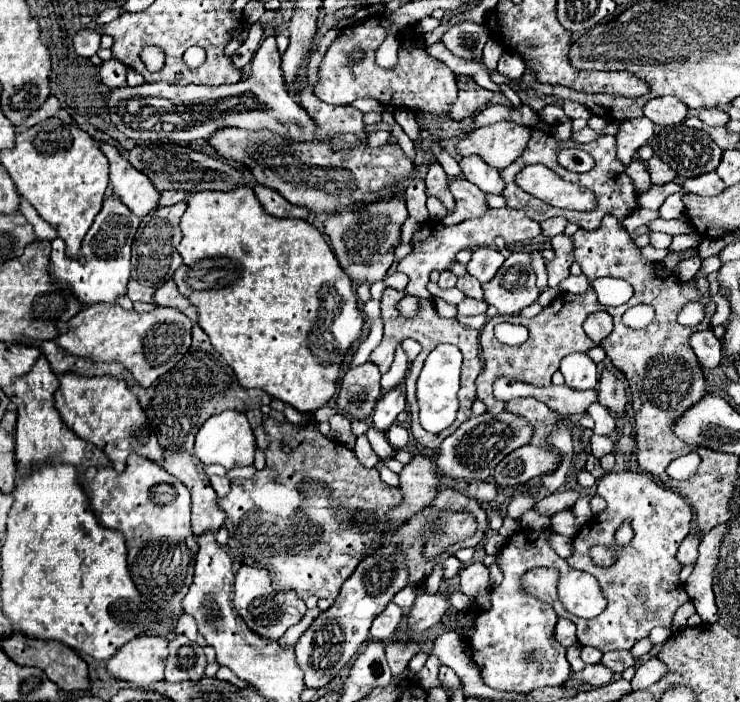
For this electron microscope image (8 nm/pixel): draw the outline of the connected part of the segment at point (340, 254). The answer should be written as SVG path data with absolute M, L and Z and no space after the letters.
M402 197L380 199L360 211L346 211L324 221L324 231L330 239L334 255L354 285L382 281L394 261L394 247L400 243L400 225L406 221L406 201Z

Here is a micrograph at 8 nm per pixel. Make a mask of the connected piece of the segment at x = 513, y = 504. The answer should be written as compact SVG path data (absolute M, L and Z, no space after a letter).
M520 493L520 495L514 495L512 497L512 501L510 501L510 505L508 505L508 511L506 511L506 515L508 517L512 517L512 519L516 519L516 521L520 521L522 519L522 515L534 505L536 501L534 501L534 497L530 495L530 493Z

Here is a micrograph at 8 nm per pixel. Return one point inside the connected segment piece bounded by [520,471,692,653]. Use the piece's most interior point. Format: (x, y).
(642, 588)

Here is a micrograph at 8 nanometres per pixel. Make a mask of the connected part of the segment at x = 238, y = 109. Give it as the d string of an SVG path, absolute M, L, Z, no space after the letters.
M274 37L260 41L258 51L252 57L250 77L236 85L204 87L204 85L168 85L168 83L144 83L140 87L120 87L110 93L108 99L110 117L114 125L130 139L136 141L168 141L188 143L194 139L208 139L218 129L238 127L248 131L270 131L286 135L294 141L312 141L316 137L316 121L304 113L304 109L288 93L282 69L280 53Z

